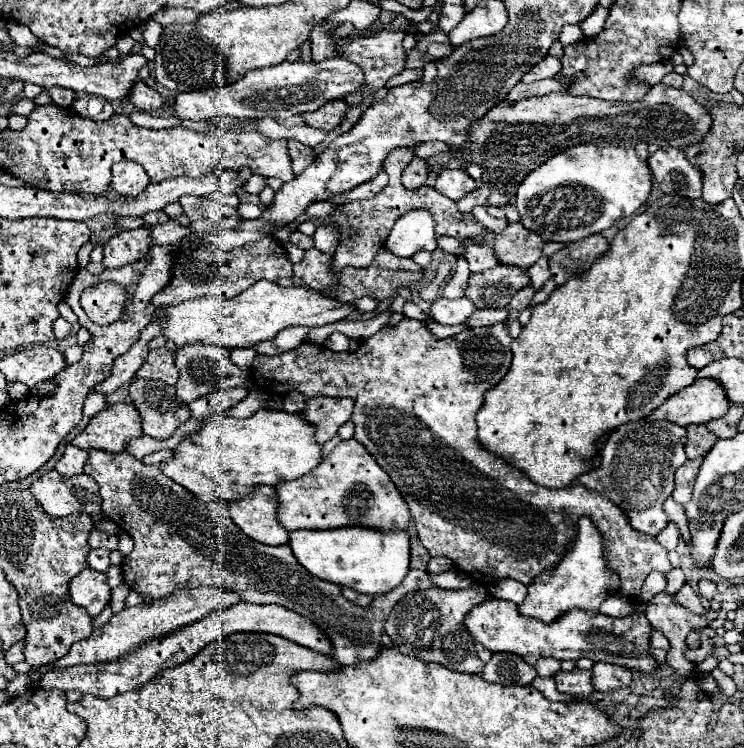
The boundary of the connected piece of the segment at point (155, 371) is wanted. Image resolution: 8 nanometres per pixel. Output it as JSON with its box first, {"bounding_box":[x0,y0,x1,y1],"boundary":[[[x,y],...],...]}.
{"bounding_box":[136,348,178,384],"boundary":[[[166,348],[150,350],[146,362],[136,372],[136,376],[140,376],[140,378],[156,378],[156,380],[164,380],[166,384],[176,384],[178,368],[174,364],[174,354],[170,354]]]}

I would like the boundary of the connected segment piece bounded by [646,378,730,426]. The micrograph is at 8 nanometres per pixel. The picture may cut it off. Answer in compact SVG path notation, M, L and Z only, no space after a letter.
M704 378L670 396L662 406L648 414L646 420L668 420L678 426L704 424L712 418L724 416L728 406L728 398L724 396L720 384Z

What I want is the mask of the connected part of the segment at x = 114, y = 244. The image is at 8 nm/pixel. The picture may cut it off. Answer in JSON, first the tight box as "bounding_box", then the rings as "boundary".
{"bounding_box":[104,228,150,268],"boundary":[[[136,228],[136,230],[126,230],[120,232],[118,236],[110,238],[104,244],[104,266],[106,268],[120,268],[124,264],[140,260],[144,252],[148,252],[150,238],[148,238],[148,228]]]}

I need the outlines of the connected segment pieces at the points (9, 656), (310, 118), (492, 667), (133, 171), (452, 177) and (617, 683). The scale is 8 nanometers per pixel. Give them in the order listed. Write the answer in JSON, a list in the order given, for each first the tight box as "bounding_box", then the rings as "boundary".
[{"bounding_box":[6,640,24,664],"boundary":[[[24,640],[22,642],[16,642],[8,652],[6,652],[6,662],[8,664],[16,664],[16,662],[22,662],[24,660]]]},{"bounding_box":[302,100,348,130],"boundary":[[[330,100],[330,102],[322,104],[316,112],[304,112],[302,118],[312,128],[334,130],[340,124],[340,118],[344,116],[346,110],[348,110],[348,106],[342,100]]]},{"bounding_box":[482,652,536,686],"boundary":[[[496,652],[492,660],[484,666],[482,678],[488,682],[498,682],[498,684],[522,684],[528,686],[536,676],[536,668],[520,660],[516,654],[506,654],[506,652]]]},{"bounding_box":[112,162,150,198],"boundary":[[[118,162],[112,166],[112,188],[124,196],[134,198],[144,192],[144,188],[150,184],[148,174],[140,164],[136,162]]]},{"bounding_box":[436,170,478,200],"boundary":[[[442,170],[436,178],[436,190],[452,200],[460,200],[468,192],[472,192],[478,186],[474,178],[468,176],[466,170]]]},{"bounding_box":[592,662,632,692],"boundary":[[[596,662],[592,668],[592,684],[598,692],[610,692],[618,688],[626,688],[632,682],[632,672],[628,668],[608,664],[608,662]]]}]

